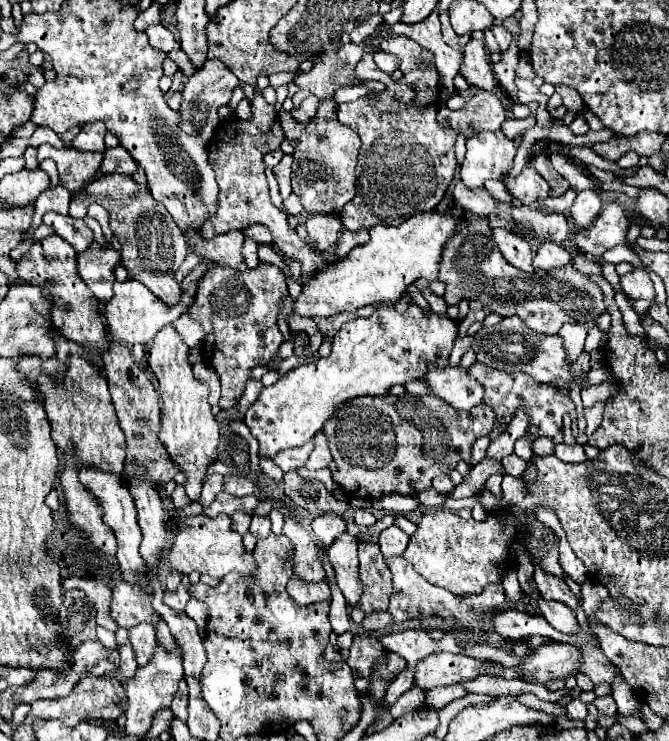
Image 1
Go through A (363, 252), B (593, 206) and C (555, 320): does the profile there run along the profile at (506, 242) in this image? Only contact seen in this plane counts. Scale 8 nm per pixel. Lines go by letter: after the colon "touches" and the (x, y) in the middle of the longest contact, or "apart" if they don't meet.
A: apart
B: apart
C: touches (505, 258)

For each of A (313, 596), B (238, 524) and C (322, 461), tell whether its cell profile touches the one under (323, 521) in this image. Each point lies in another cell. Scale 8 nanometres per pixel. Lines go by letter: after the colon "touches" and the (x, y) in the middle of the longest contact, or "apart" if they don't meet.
A: apart
B: apart
C: apart

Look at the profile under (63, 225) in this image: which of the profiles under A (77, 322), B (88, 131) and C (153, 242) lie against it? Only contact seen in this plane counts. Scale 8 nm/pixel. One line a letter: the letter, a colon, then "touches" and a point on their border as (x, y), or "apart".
A: touches (66, 241)
B: apart
C: touches (75, 217)

